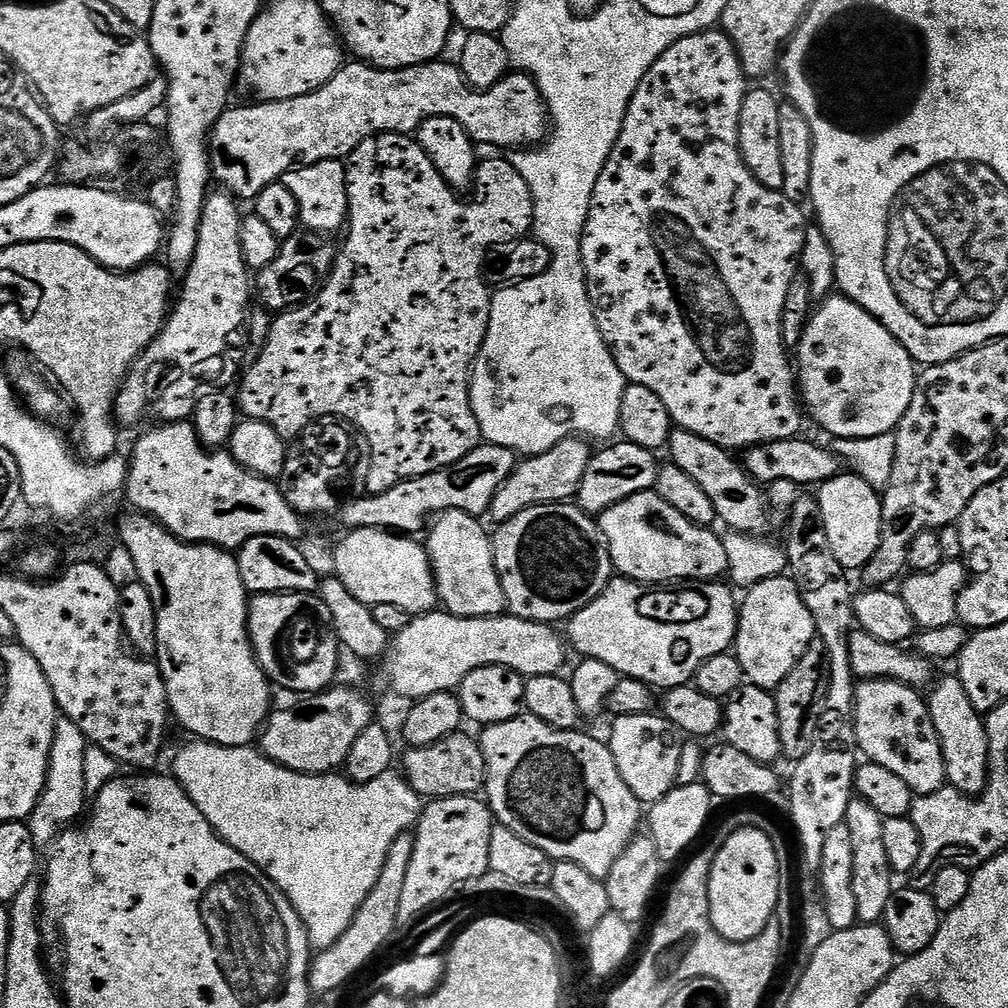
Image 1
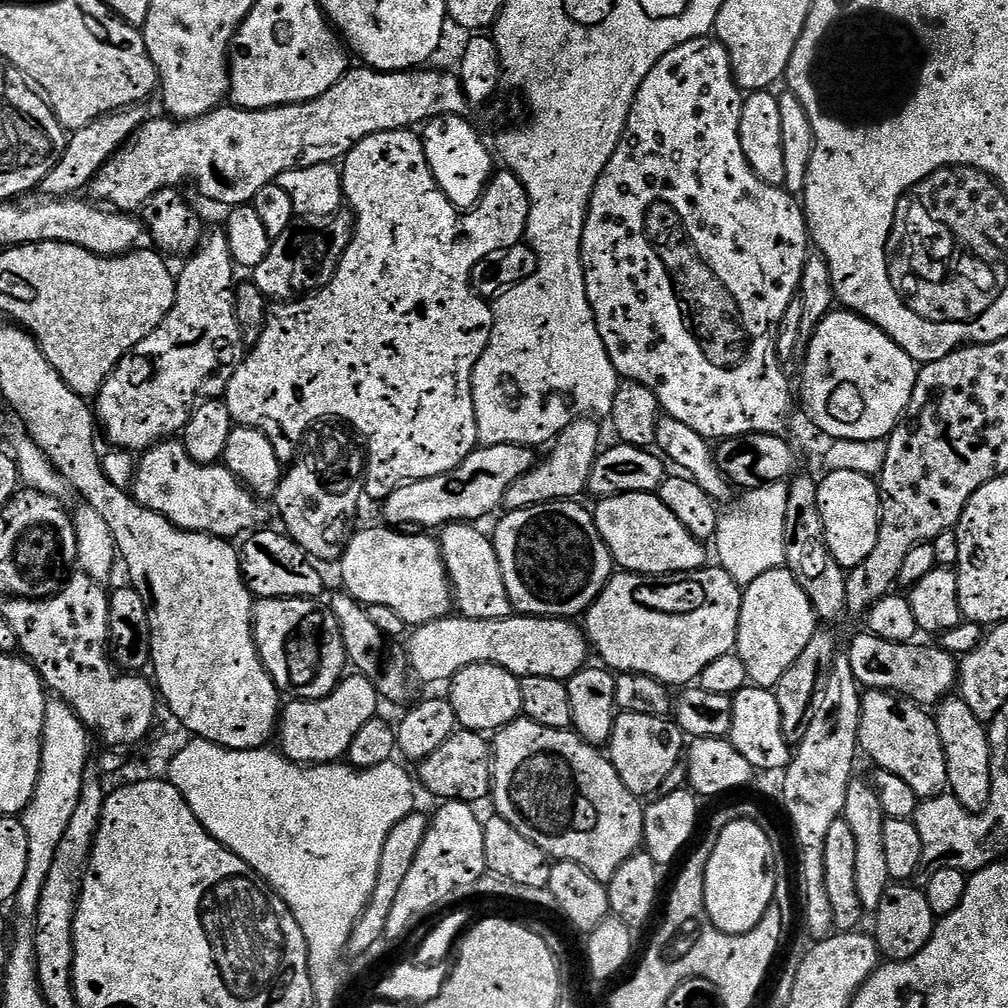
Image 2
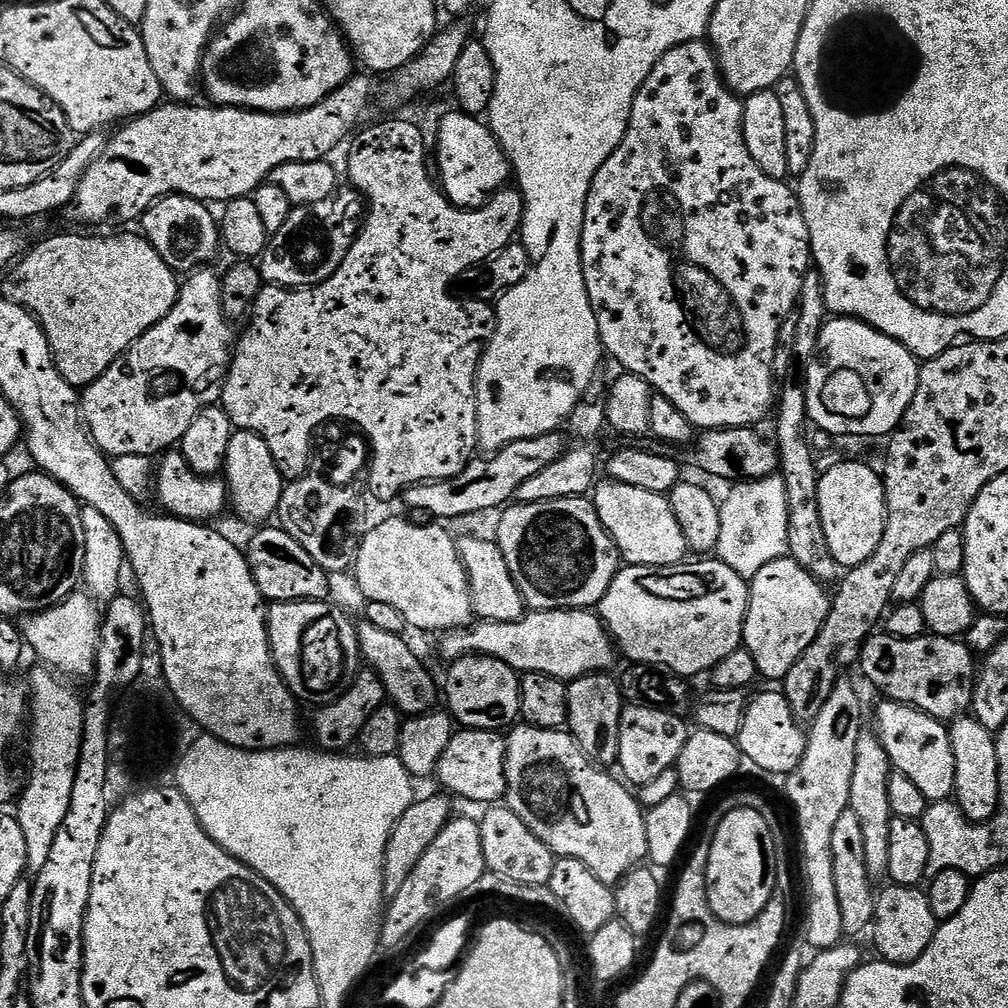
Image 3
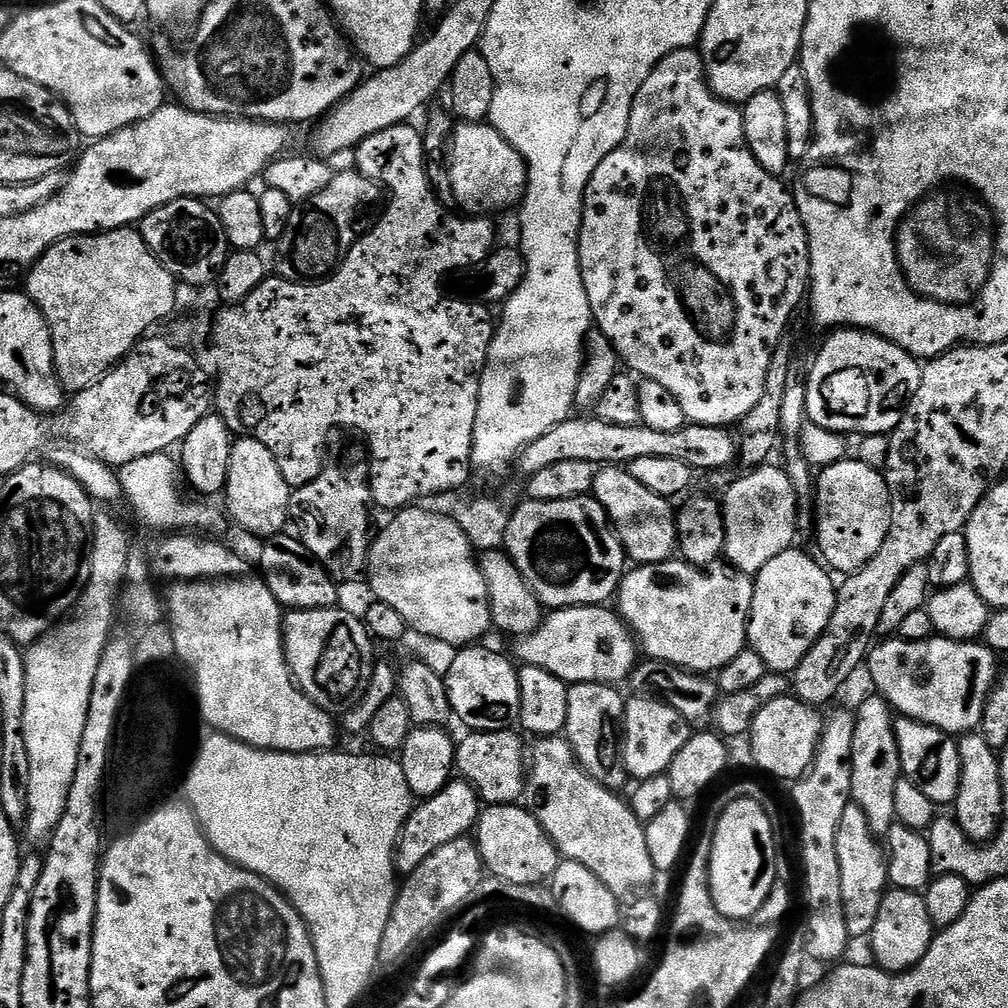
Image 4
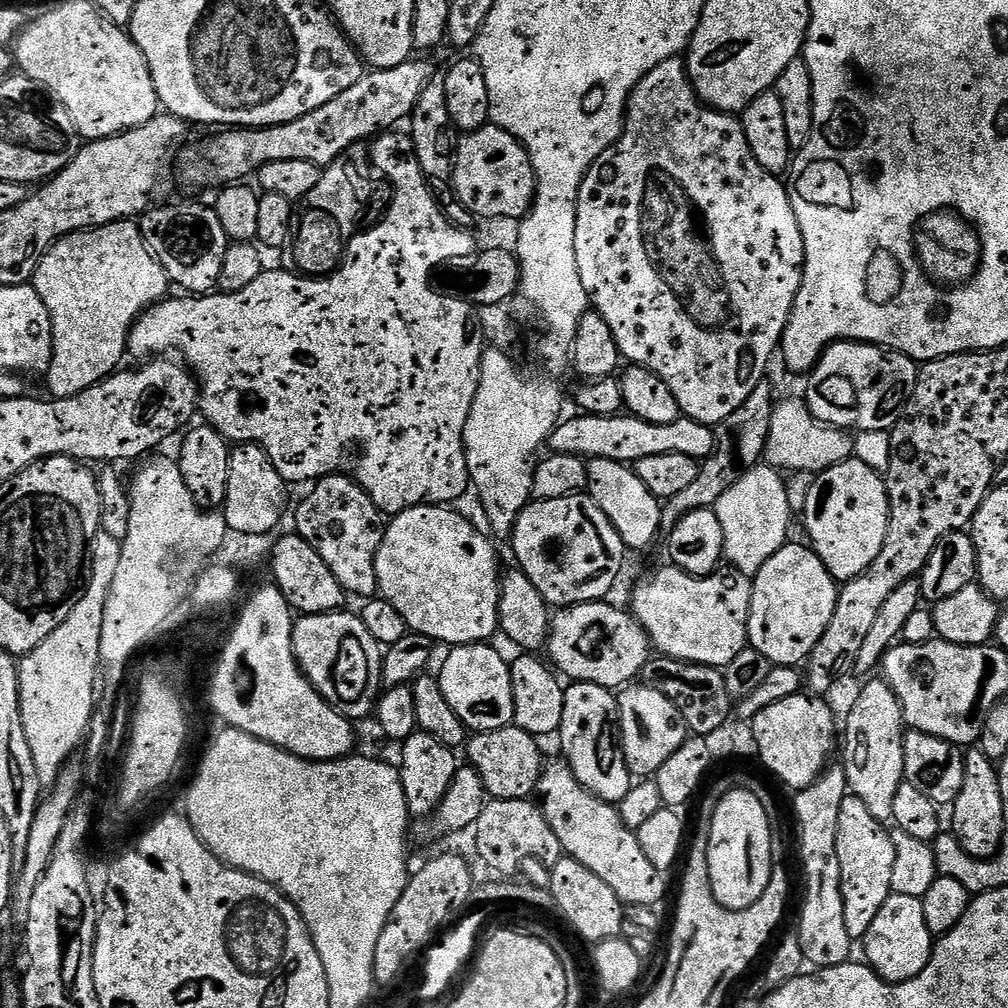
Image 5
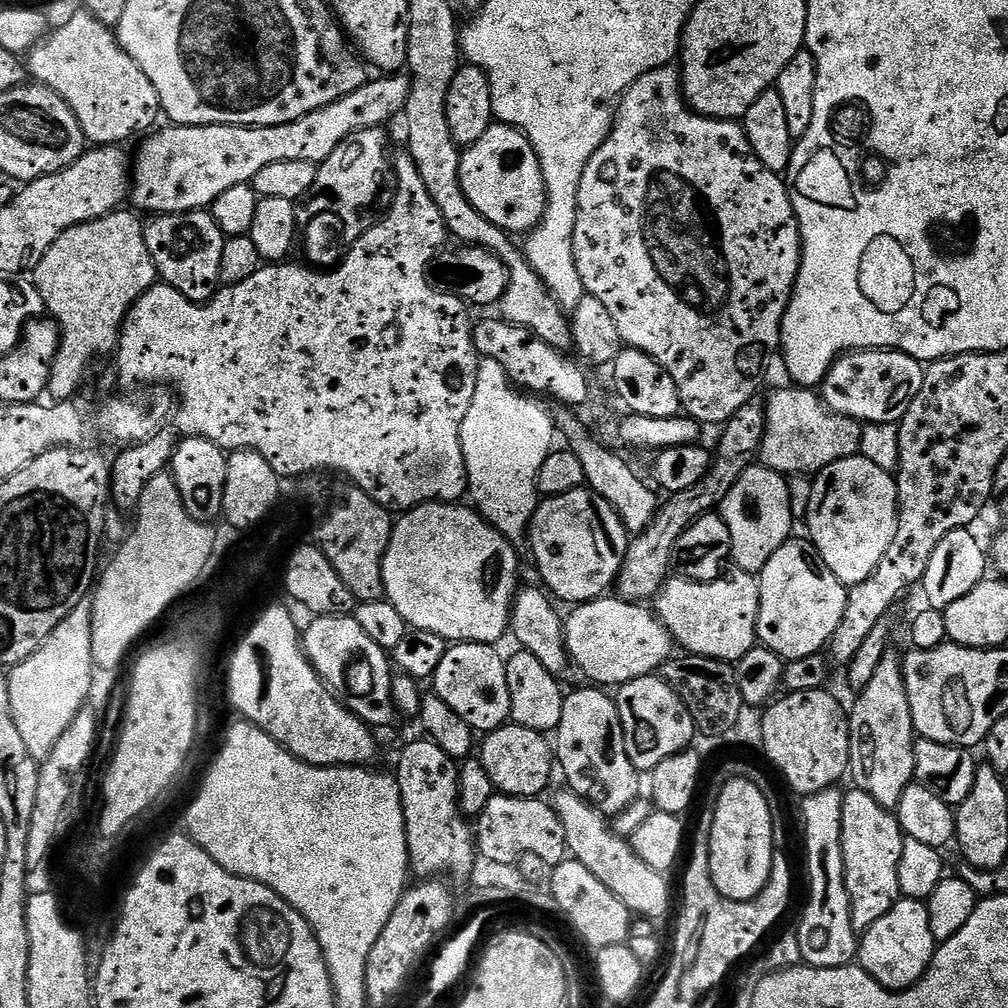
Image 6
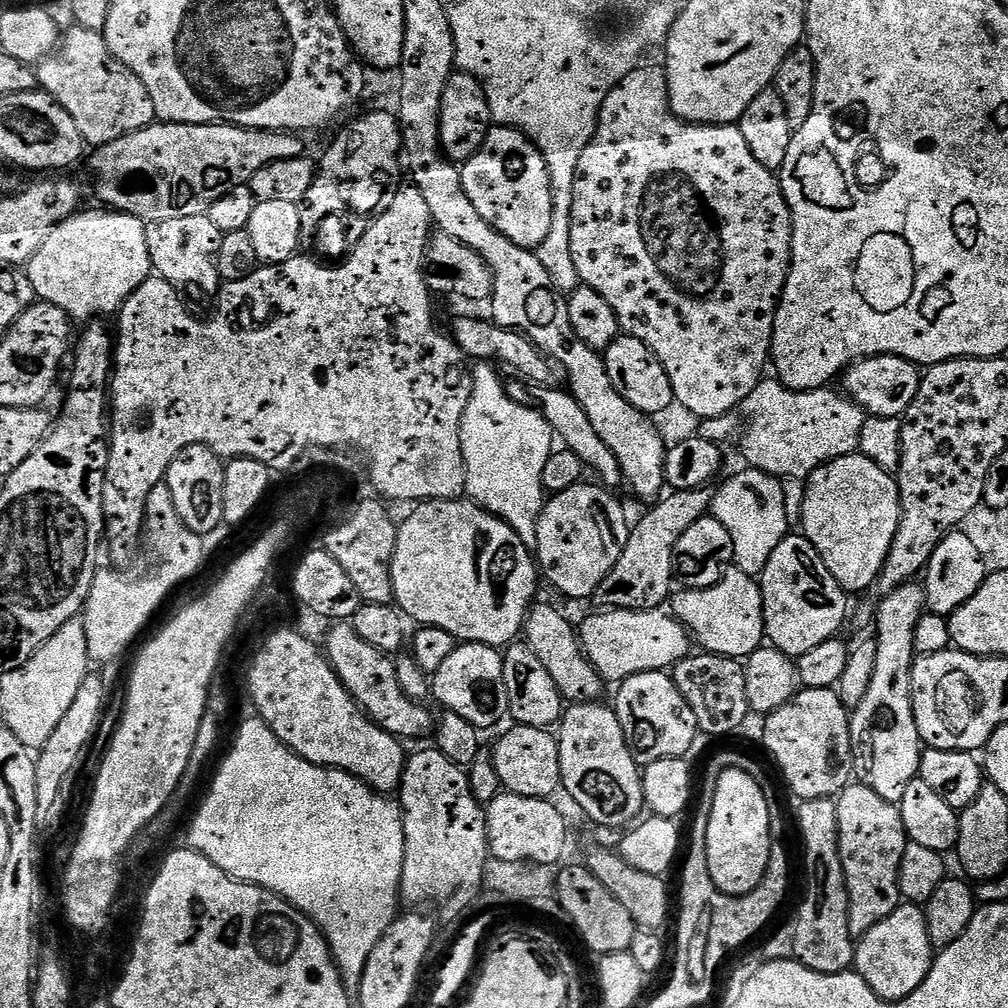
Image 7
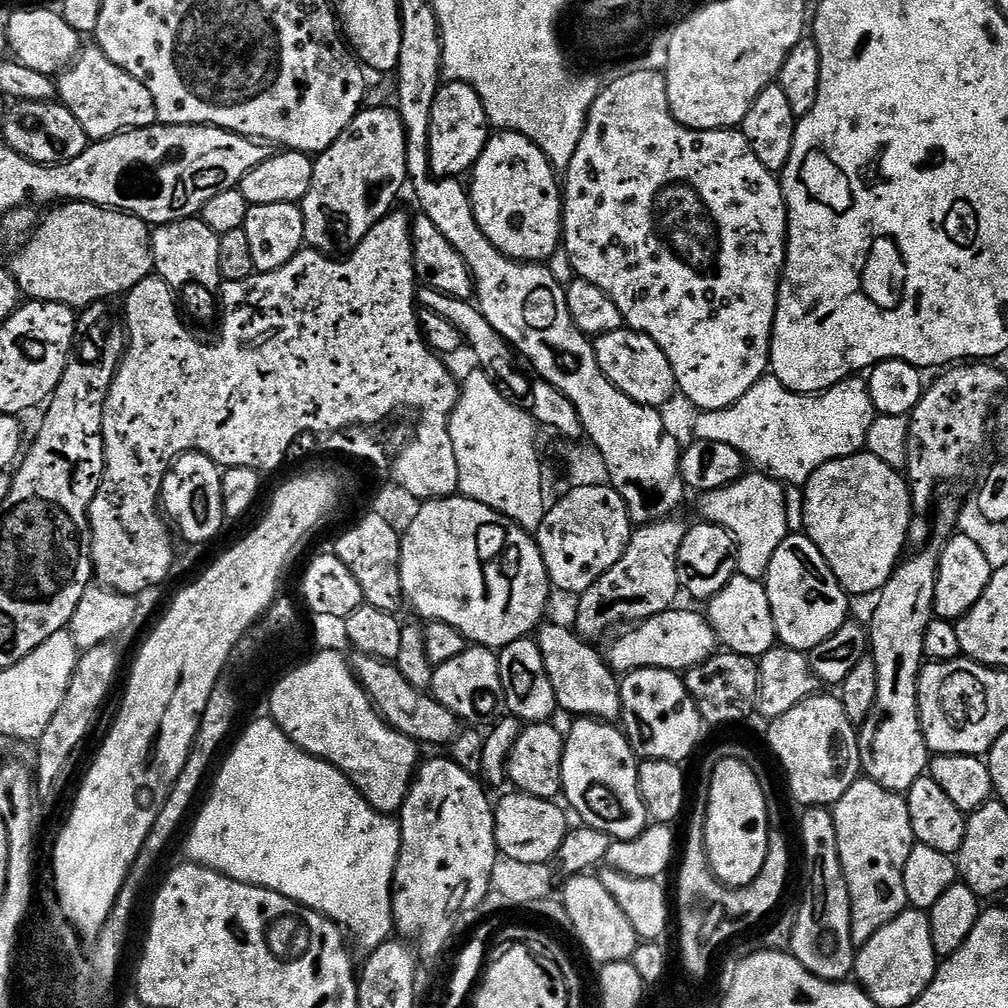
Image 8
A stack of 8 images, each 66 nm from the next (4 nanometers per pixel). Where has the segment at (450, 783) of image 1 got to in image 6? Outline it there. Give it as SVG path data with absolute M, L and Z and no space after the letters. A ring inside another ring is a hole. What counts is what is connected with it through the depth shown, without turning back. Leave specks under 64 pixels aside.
M509 722L487 733L479 741L479 752L478 763L486 770L497 793L529 798L545 795L543 792L552 780L552 768L554 772L554 748L545 733Z

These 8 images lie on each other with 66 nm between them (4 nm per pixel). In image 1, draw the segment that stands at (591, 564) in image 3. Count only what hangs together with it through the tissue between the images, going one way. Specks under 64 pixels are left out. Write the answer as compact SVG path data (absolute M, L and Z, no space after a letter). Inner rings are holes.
M575 503L547 504L546 506L534 506L530 510L522 510L522 514L514 514L514 518L510 518L495 530L497 532L494 532L492 536L492 549L494 550L494 562L498 570L498 578L502 582L502 594L508 603L507 611L518 618L550 625L555 625L557 623L556 620L567 621L578 610L585 608L591 600L598 598L598 594L602 594L602 590L607 586L609 580L613 579L612 559L608 553L608 543L605 542L604 535L600 532L599 523Z

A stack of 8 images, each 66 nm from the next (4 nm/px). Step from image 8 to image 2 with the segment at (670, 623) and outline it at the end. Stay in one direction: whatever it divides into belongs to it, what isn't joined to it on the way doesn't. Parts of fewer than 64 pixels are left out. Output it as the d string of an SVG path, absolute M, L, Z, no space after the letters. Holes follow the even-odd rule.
M459 614L443 616L429 624L419 625L415 629L412 641L406 644L411 671L415 679L451 681L458 670L471 664L497 664L510 670L518 677L541 676L555 680L568 681L574 673L589 663L590 645L587 635L579 623L568 618L550 616L522 616L513 614L501 620L471 620Z

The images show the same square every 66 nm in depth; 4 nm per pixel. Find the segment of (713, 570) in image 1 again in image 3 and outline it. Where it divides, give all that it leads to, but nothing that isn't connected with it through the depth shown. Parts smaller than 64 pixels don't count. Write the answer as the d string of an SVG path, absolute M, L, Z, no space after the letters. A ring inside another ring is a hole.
M604 478L595 485L594 503L598 518L616 543L625 565L665 568L681 563L689 555L686 538L682 538L682 526L678 526L678 518L674 518L674 510L665 493Z

